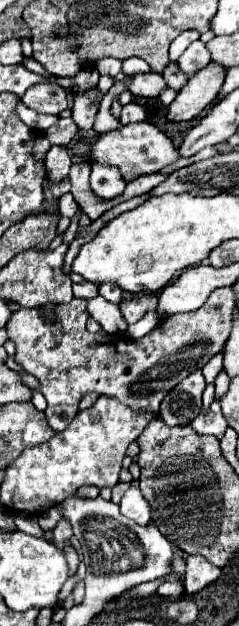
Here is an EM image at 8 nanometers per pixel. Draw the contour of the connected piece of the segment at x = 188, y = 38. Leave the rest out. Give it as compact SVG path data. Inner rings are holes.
M183 31L177 39L173 39L171 47L169 47L169 61L177 61L181 57L181 53L195 41L199 39L197 31Z

